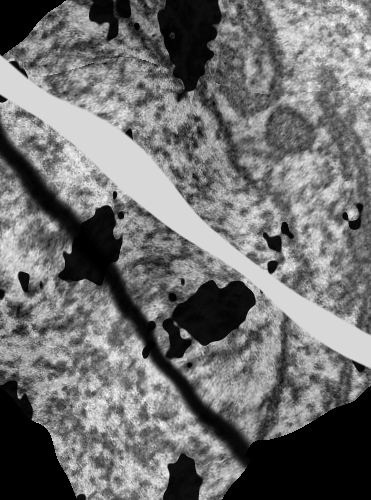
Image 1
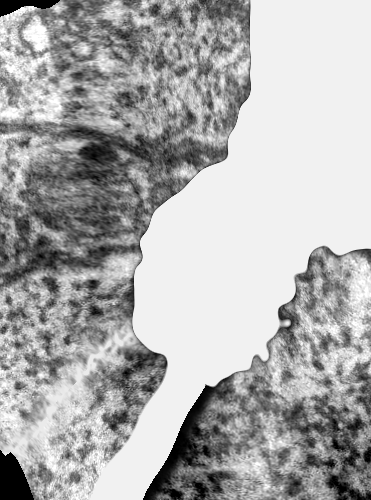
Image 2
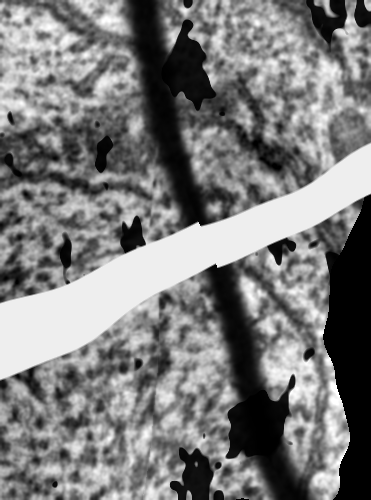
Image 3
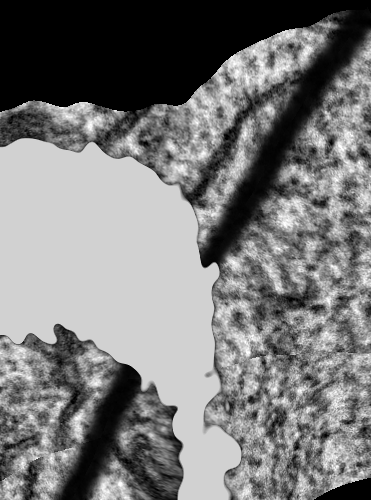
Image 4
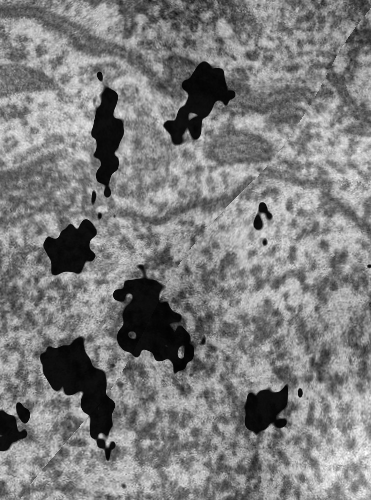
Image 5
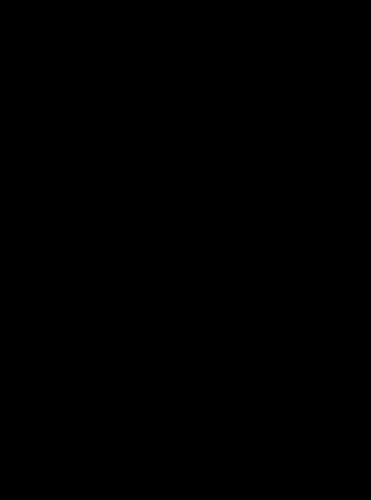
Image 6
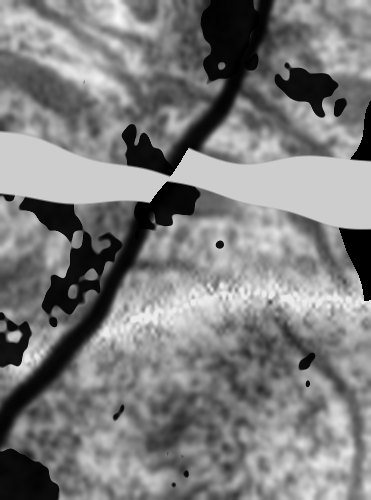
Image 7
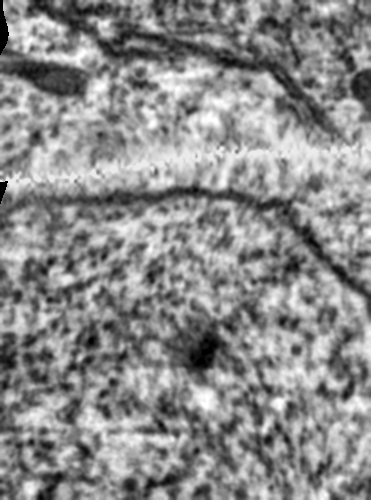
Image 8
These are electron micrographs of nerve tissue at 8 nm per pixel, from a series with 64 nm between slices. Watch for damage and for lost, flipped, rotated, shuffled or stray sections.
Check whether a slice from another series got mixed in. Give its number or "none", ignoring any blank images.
none

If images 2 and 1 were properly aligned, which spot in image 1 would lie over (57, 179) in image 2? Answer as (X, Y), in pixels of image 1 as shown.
(222, 53)

